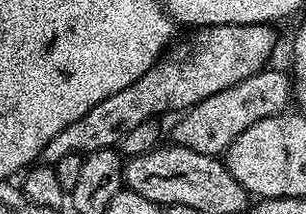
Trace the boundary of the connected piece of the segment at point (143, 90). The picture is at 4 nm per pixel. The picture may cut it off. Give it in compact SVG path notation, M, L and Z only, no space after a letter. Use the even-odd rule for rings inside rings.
M226 24L196 31L195 42L183 54L173 55L171 52L160 56L148 72L133 82L133 86L117 90L117 94L97 102L89 114L65 126L57 138L43 147L42 163L54 166L67 155L115 148L123 136L140 122L162 117L162 112L182 113L209 98L209 94L229 90L229 86L237 86L237 82L264 71L268 67L267 59L275 52L273 29L271 24Z

